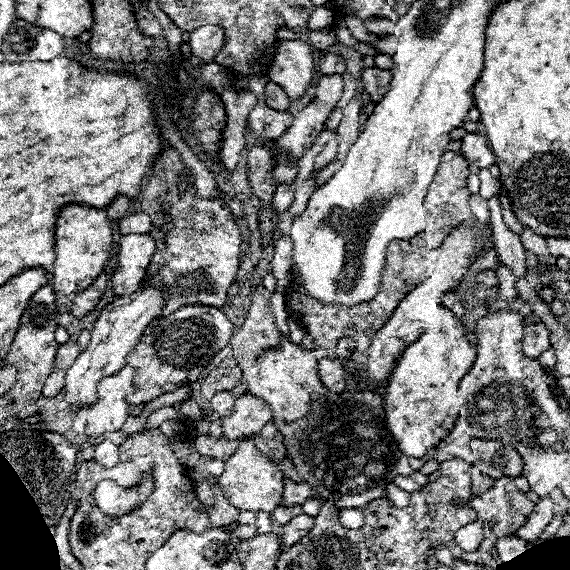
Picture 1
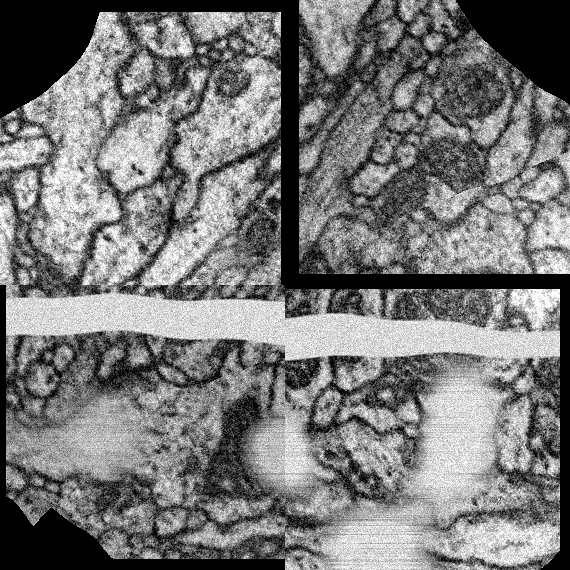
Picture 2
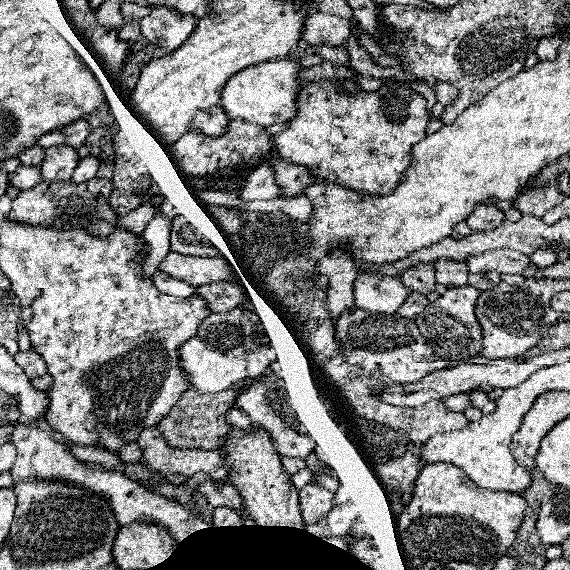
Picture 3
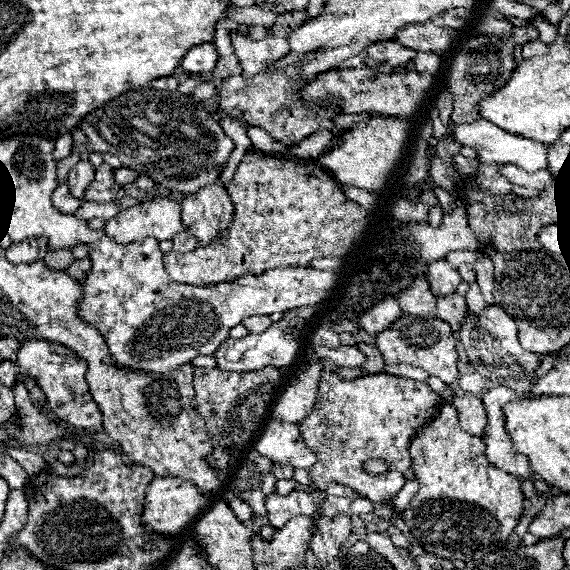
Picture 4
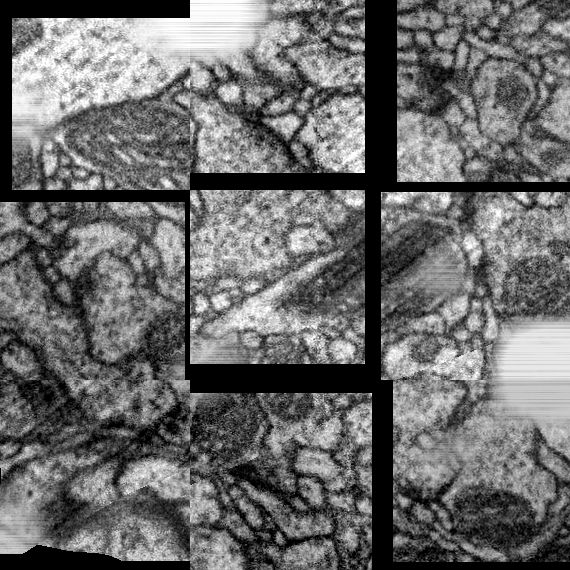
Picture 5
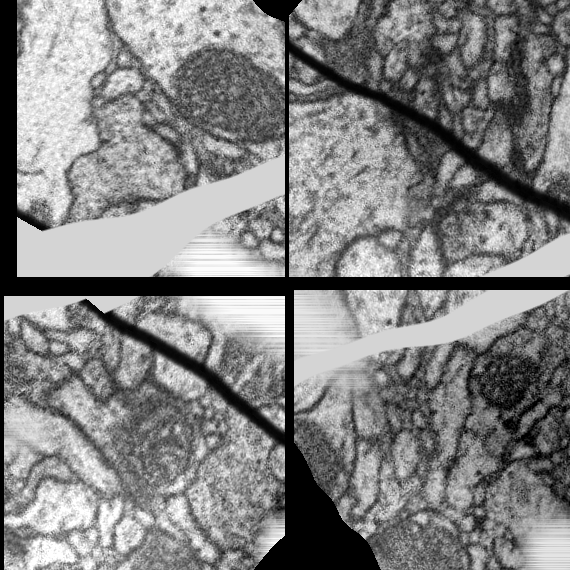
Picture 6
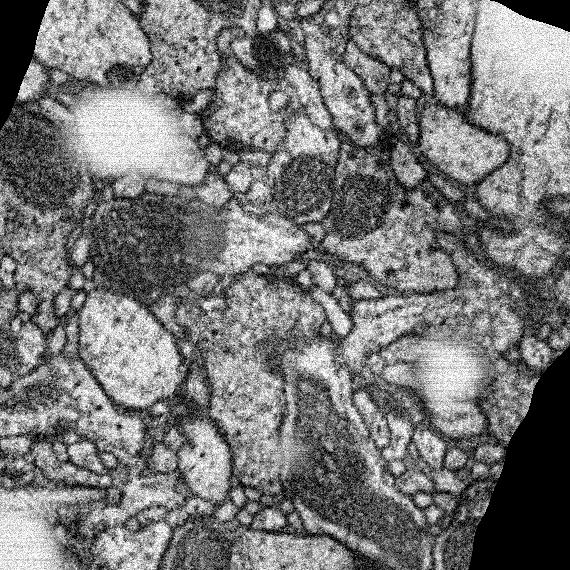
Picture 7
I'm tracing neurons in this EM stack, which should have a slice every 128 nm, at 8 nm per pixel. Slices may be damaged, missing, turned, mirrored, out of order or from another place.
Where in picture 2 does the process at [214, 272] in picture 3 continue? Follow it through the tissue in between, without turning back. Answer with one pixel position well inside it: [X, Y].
[345, 153]

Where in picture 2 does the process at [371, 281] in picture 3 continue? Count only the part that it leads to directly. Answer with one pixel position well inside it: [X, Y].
[370, 179]

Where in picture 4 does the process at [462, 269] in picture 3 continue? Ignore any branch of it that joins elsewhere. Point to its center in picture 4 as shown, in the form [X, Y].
[444, 278]

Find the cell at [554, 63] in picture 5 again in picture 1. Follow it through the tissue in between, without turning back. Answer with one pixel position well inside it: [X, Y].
[542, 515]

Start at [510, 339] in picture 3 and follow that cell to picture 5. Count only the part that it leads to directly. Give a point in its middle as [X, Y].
[554, 304]

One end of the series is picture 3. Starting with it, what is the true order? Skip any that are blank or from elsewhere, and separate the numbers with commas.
3, 2, 4, 5, 7, 1, 6

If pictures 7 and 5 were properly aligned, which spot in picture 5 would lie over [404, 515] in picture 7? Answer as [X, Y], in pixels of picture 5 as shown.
[81, 148]

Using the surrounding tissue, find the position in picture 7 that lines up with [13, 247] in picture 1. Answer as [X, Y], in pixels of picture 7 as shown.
[486, 92]

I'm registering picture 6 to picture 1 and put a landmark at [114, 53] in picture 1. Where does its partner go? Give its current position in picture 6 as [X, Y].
[322, 95]

